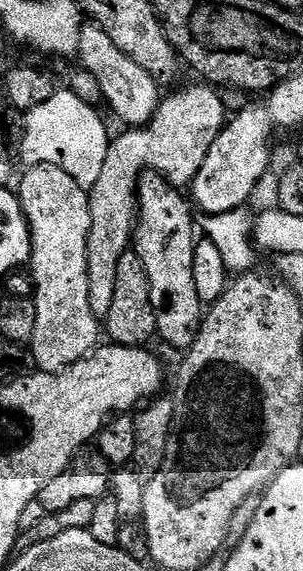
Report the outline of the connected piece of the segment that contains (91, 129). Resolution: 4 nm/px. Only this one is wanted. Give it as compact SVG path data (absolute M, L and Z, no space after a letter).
M60 88L46 104L38 104L38 108L27 111L23 123L24 135L20 137L18 158L24 161L25 167L54 164L54 168L62 168L62 172L74 176L87 191L97 183L105 163L110 133L91 103L74 96L70 89Z

